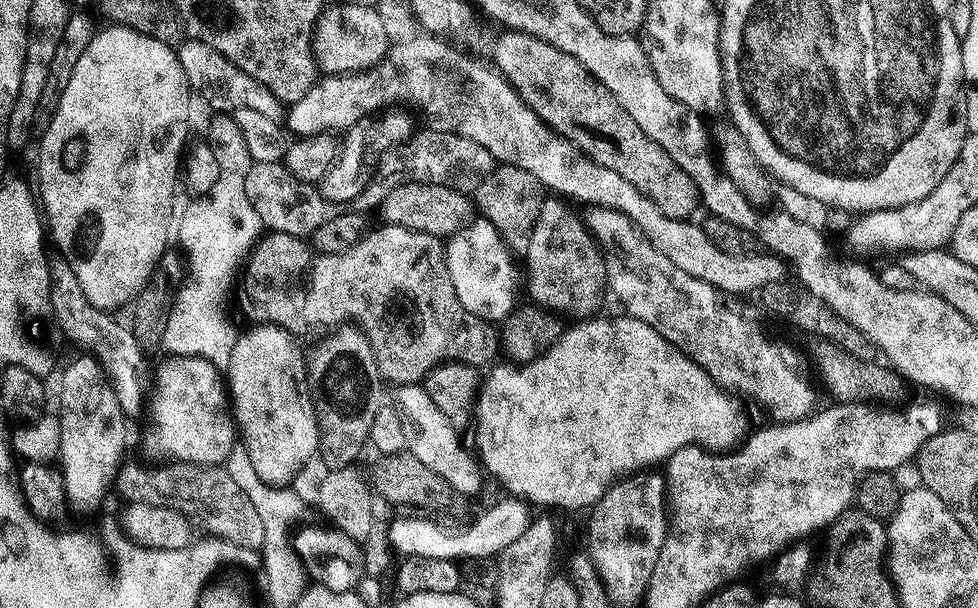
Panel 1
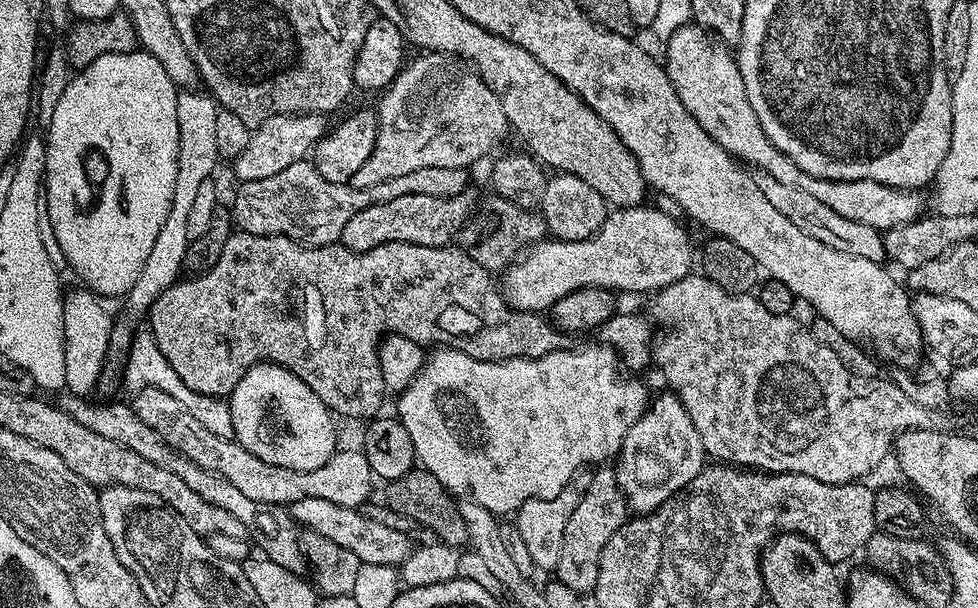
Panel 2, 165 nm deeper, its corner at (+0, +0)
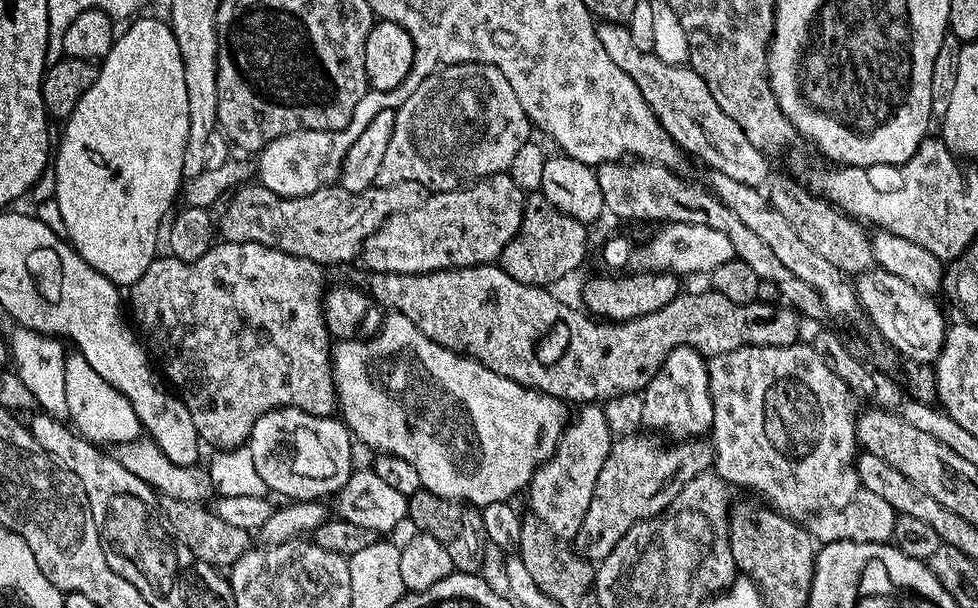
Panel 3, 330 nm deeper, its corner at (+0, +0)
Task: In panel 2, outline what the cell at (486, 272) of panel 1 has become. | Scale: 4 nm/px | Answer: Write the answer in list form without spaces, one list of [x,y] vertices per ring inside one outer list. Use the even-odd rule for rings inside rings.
[[[637,206],[609,211],[602,227],[585,240],[545,238],[533,244],[502,273],[502,291],[504,297],[508,299],[509,306],[517,308],[520,312],[543,313],[545,310],[551,310],[554,302],[558,302],[558,298],[566,298],[566,294],[579,288],[610,288],[617,294],[623,292],[655,294],[661,288],[677,284],[681,278],[693,271],[692,240],[677,217],[662,214],[659,206],[648,207]]]

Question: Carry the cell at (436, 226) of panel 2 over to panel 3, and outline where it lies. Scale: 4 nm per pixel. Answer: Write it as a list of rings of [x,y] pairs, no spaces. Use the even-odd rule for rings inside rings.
[[[507,172],[485,176],[467,186],[461,186],[449,192],[434,192],[429,195],[422,206],[406,210],[386,218],[362,246],[359,259],[364,260],[369,273],[389,272],[390,274],[422,274],[437,272],[447,268],[469,268],[479,264],[496,264],[502,250],[518,234],[524,217],[526,194],[510,178]]]

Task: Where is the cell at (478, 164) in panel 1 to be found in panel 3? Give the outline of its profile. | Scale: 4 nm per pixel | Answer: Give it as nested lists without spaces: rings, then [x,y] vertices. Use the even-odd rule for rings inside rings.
[[[398,182],[394,186],[370,187],[365,192],[348,192],[339,186],[329,186],[314,190],[314,194],[305,196],[279,196],[263,186],[244,186],[227,201],[228,209],[218,216],[218,232],[227,242],[254,242],[262,246],[270,246],[282,250],[286,254],[294,254],[298,258],[313,260],[321,266],[328,264],[344,264],[347,260],[356,260],[362,246],[386,218],[399,212],[414,210],[422,206],[430,193],[418,182]]]

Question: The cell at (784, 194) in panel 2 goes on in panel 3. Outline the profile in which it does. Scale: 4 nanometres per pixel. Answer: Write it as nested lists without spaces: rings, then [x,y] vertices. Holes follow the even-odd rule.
[[[597,23],[596,33],[598,42],[610,59],[619,66],[630,78],[634,80],[634,86],[642,92],[642,98],[650,106],[650,110],[658,118],[658,122],[670,134],[670,138],[685,153],[692,156],[700,155],[700,160],[707,167],[718,174],[726,174],[726,178],[735,178],[737,182],[744,183],[751,188],[763,189],[769,183],[770,171],[764,161],[765,149],[754,146],[750,138],[742,131],[742,126],[730,118],[718,106],[714,94],[702,82],[699,74],[683,64],[671,64],[662,62],[651,52],[638,50],[634,41],[630,39],[630,30],[622,24]]]

